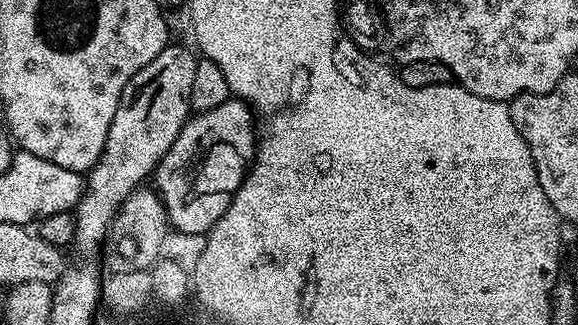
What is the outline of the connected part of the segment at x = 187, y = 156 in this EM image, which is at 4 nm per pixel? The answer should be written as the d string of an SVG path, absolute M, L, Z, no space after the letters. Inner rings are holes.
M229 98L217 109L200 111L192 114L186 125L181 129L177 141L173 141L165 157L155 166L153 180L159 190L157 199L167 209L170 226L175 227L183 235L206 236L215 226L216 221L227 208L229 197L243 184L243 177L247 174L257 150L257 119L250 106L242 99Z

